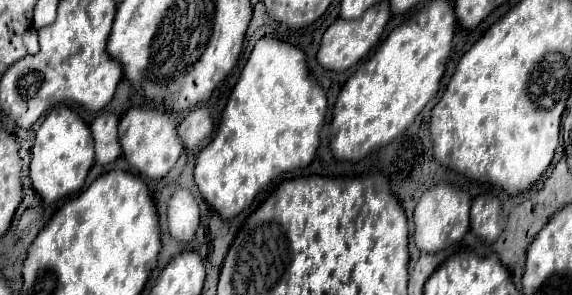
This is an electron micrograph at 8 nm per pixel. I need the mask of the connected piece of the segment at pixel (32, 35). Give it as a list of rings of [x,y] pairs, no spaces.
[[[30,27],[30,29],[26,31],[26,35],[24,35],[24,45],[26,45],[28,53],[36,53],[36,51],[40,49],[40,45],[38,45],[38,31],[36,31],[34,27]]]

